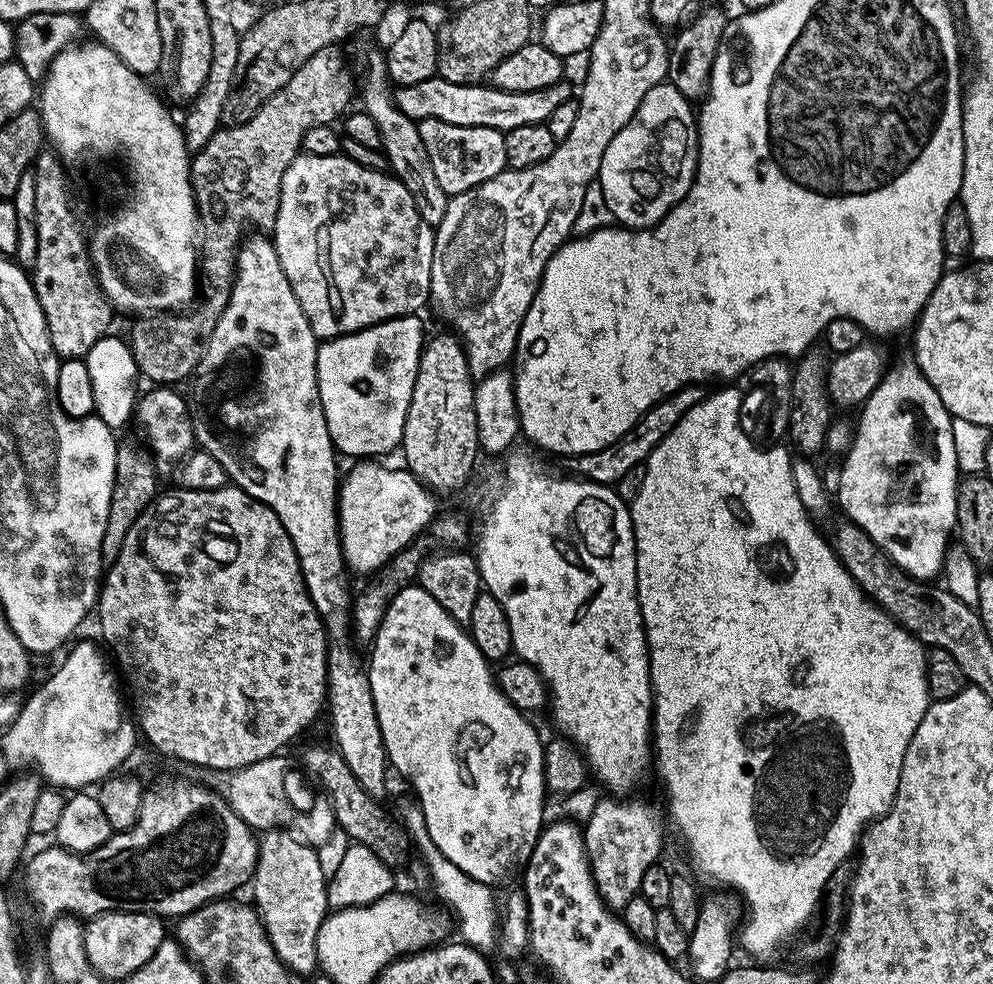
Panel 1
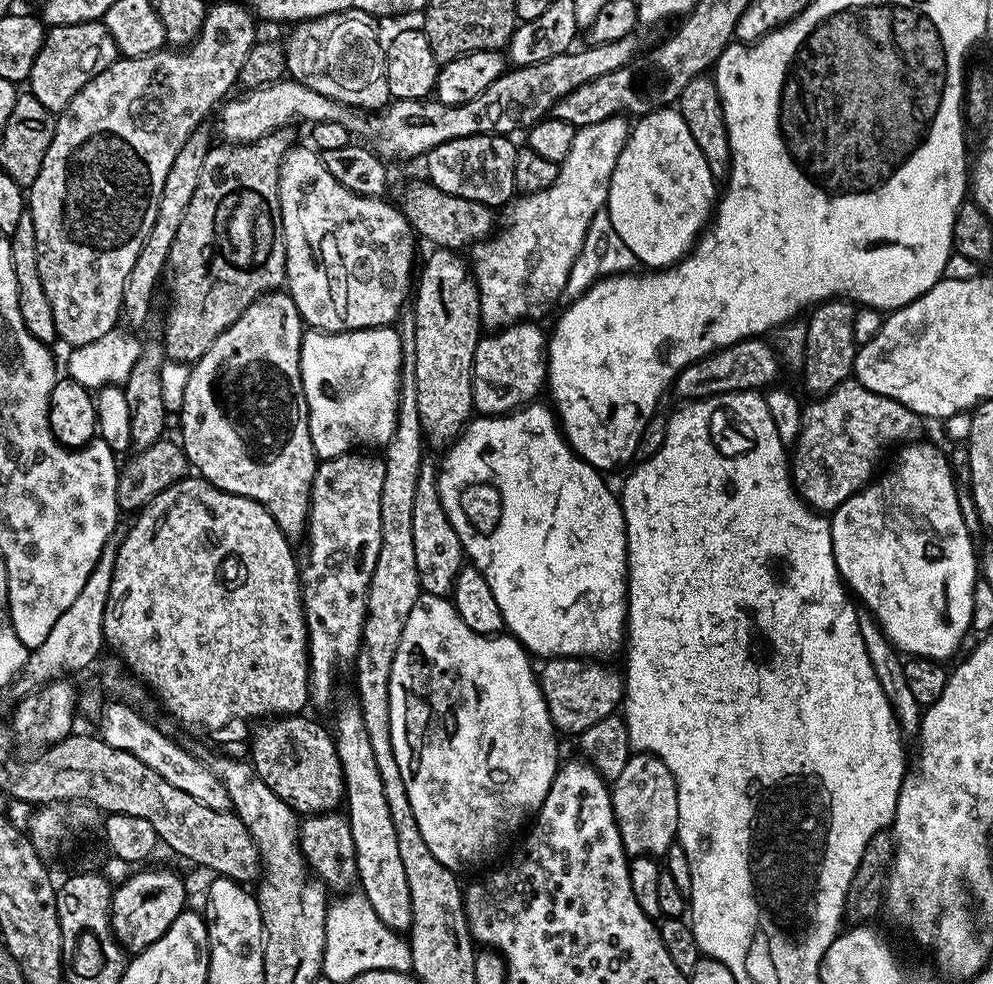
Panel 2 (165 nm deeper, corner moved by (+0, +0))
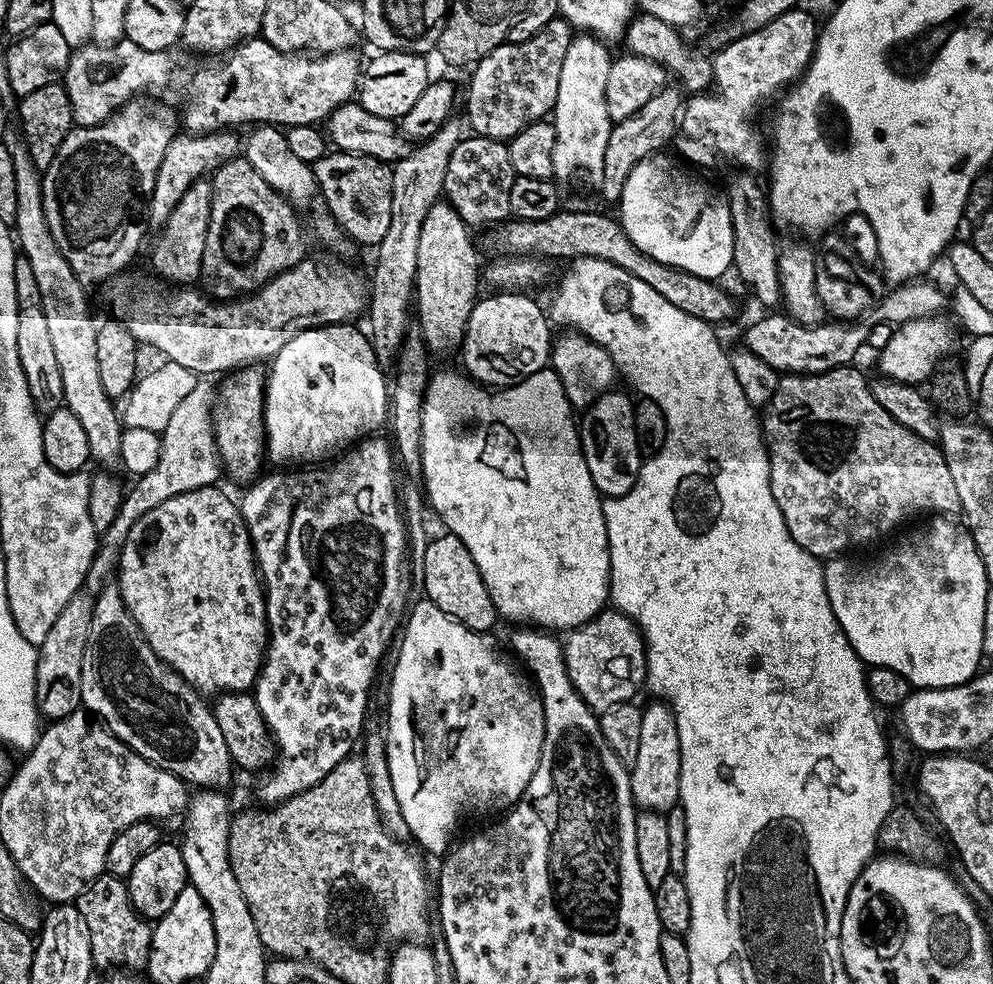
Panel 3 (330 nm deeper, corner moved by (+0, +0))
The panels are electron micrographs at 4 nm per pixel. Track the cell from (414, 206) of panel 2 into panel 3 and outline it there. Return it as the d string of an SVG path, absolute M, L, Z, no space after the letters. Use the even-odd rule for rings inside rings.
M561 210L550 218L536 220L518 220L510 218L502 225L495 227L495 232L488 233L480 241L483 253L491 257L502 256L537 256L550 258L566 258L573 260L579 256L600 257L604 261L614 262L627 273L641 278L642 282L653 287L662 298L673 303L678 310L683 310L691 317L702 317L711 324L719 324L732 319L736 314L733 298L713 280L698 278L688 271L680 271L668 267L656 259L644 255L632 242L615 217L608 217L598 212L567 212Z

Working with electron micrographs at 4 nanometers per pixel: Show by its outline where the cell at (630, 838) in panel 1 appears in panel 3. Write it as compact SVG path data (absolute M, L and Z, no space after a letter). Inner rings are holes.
M663 702L644 704L642 734L638 745L638 762L630 770L630 790L637 809L646 812L668 813L680 803L680 775L682 754L678 742L678 722L672 709Z

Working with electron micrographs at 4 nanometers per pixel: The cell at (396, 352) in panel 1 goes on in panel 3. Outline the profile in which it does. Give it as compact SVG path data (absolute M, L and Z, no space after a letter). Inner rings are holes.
M351 323L327 324L324 328L311 328L305 332L299 332L294 338L290 338L290 342L286 342L286 346L282 346L280 352L272 357L270 361L272 373L270 371L267 373L264 386L264 432L266 435L266 456L271 463L272 460L276 463L273 465L319 465L321 462L327 461L333 454L339 453L341 450L347 449L349 446L355 445L357 442L371 437L373 434L379 433L376 431L378 431L383 424L385 427L386 421L390 416L388 413L388 394L390 388L386 383L386 372L385 369L380 367L379 362L376 361L376 355L372 349L371 339L369 339L365 333L363 336L358 329L352 327L356 326L353 326Z

